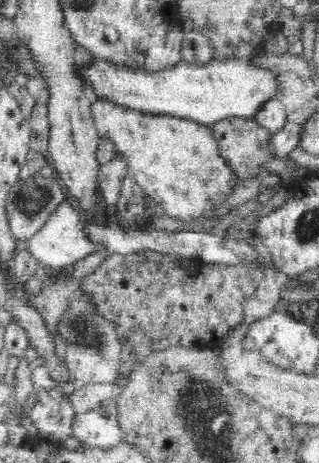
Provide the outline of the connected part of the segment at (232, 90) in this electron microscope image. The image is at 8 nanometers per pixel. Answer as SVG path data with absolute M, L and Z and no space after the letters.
M94 56L90 63L78 60L77 66L75 73L92 98L99 97L142 115L179 117L207 126L229 118L251 119L267 99L274 98L281 91L281 85L273 73L242 58L210 60L201 65L181 59L168 69L148 71Z

